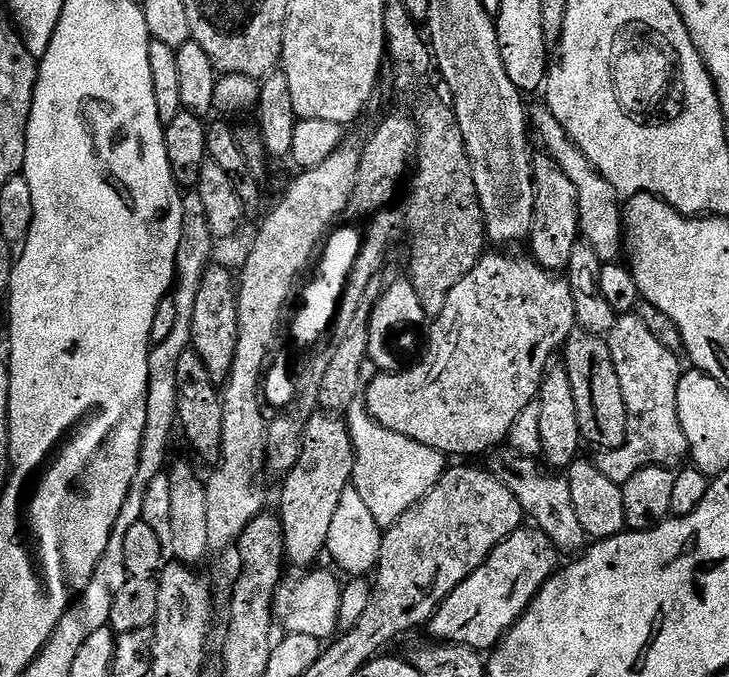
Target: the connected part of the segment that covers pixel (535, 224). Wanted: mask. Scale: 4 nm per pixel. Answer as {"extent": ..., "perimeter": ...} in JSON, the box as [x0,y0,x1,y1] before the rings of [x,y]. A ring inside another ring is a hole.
{"extent":[528,152,580,274],"perimeter":[[[540,152],[533,157],[532,173],[535,180],[535,202],[528,239],[529,253],[538,266],[550,273],[560,274],[570,266],[571,251],[580,240],[579,192],[548,153]]]}

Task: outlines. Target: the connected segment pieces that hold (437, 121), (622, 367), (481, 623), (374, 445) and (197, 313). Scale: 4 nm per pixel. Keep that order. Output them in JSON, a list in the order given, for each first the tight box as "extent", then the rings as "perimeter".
[{"extent":[406,103,486,318],"perimeter":[[[447,103],[428,104],[418,115],[418,127],[419,148],[414,155],[416,177],[412,180],[412,193],[408,196],[408,220],[406,216],[406,226],[408,222],[408,232],[412,235],[410,279],[418,294],[418,302],[422,302],[425,317],[435,318],[442,314],[450,298],[450,290],[454,290],[454,286],[458,286],[458,282],[462,282],[462,278],[466,278],[480,257],[485,255],[486,233],[482,206],[478,202],[478,190],[474,186],[474,174],[456,113]]]},{"extent":[594,314,689,486],"perimeter":[[[634,314],[619,317],[606,339],[628,411],[628,441],[621,448],[601,451],[594,463],[606,478],[610,478],[610,482],[622,486],[634,478],[638,470],[653,466],[680,466],[689,459],[686,434],[682,430],[682,422],[678,422],[681,357],[666,350],[666,346],[662,346],[662,342],[658,342],[658,338],[654,338],[654,334],[650,334]]]},{"extent":[426,526,561,650],"perimeter":[[[521,526],[496,547],[438,606],[428,621],[426,632],[431,639],[446,644],[461,644],[477,650],[492,650],[503,640],[504,635],[516,625],[517,620],[540,593],[540,587],[555,576],[561,563],[561,553],[535,526]]]},{"extent":[346,399,446,530],"perimeter":[[[363,399],[348,407],[346,423],[356,451],[351,485],[362,496],[380,527],[387,530],[391,524],[398,522],[398,518],[402,518],[402,514],[406,514],[406,510],[410,510],[410,506],[434,490],[437,482],[444,477],[446,457],[430,446],[422,446],[422,442],[414,442],[402,434],[394,434],[394,430],[383,428],[372,419]]]},{"extent":[192,262,238,382],"perimeter":[[[219,262],[213,263],[202,278],[198,298],[194,298],[194,318],[192,319],[192,347],[202,360],[210,378],[217,382],[227,381],[234,366],[234,354],[238,350],[238,280],[228,268]]]}]

